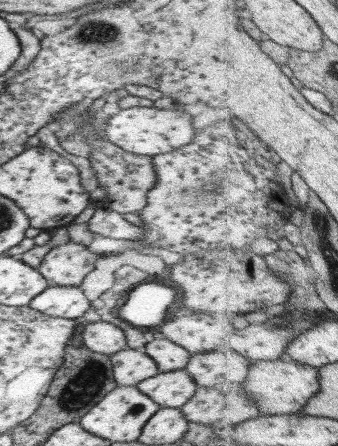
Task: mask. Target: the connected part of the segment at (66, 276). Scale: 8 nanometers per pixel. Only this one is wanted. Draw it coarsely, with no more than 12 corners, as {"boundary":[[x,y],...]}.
{"boundary":[[72,240],[50,247],[37,272],[51,286],[79,286],[98,255]]}

